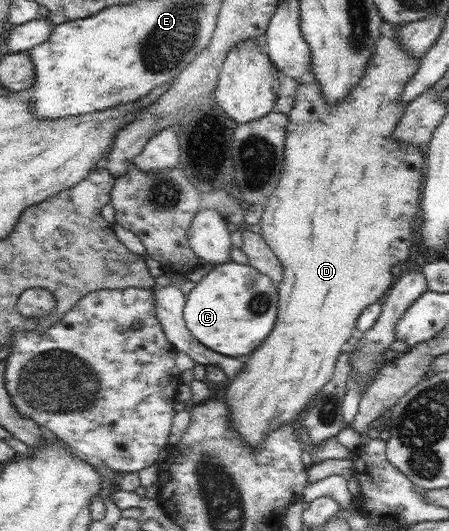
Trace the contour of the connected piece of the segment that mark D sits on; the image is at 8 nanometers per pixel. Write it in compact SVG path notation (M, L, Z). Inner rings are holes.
M391 23L389 36L381 36L376 40L375 52L369 57L363 80L357 84L345 100L341 100L335 106L329 106L323 98L323 92L319 88L319 84L314 80L314 77L309 76L305 82L301 83L297 92L295 92L295 104L293 110L288 115L288 125L286 128L286 142L283 170L272 194L269 195L267 204L264 206L260 220L262 228L261 236L266 240L266 243L271 247L271 250L280 260L284 270L284 277L281 284L278 286L278 315L277 324L273 328L273 332L267 336L267 340L263 340L263 344L251 354L249 358L249 366L245 366L240 370L236 377L231 380L227 388L226 398L223 399L230 408L230 421L234 429L243 437L252 447L258 447L263 439L273 432L279 425L283 423L291 423L295 416L302 410L307 410L309 404L316 399L317 394L321 392L323 386L329 382L329 379L334 373L336 362L342 354L345 342L351 336L356 335L355 328L361 312L371 303L377 302L387 290L393 285L393 273L391 268L407 260L409 256L409 248L411 248L411 222L420 213L420 196L422 191L423 180L423 164L426 162L424 149L418 146L403 146L393 138L393 130L399 122L399 118L403 117L406 104L401 104L399 99L405 91L405 85L409 83L420 67L420 59L411 56L411 53L400 43L398 39L398 30L401 24Z

